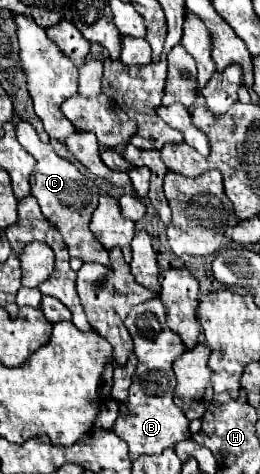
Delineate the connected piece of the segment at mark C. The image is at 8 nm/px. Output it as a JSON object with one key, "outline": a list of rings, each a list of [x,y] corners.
{"outline":[[[20,121],[16,125],[16,135],[18,135],[18,143],[38,161],[36,171],[32,173],[32,179],[30,179],[32,195],[38,199],[44,217],[62,235],[70,257],[78,257],[84,263],[110,265],[108,251],[100,245],[100,241],[96,241],[96,237],[88,229],[92,213],[96,211],[96,205],[98,205],[98,187],[94,185],[94,181],[84,177],[72,163],[58,157],[50,143],[42,143],[38,133],[34,131],[34,127],[28,121]]]}

